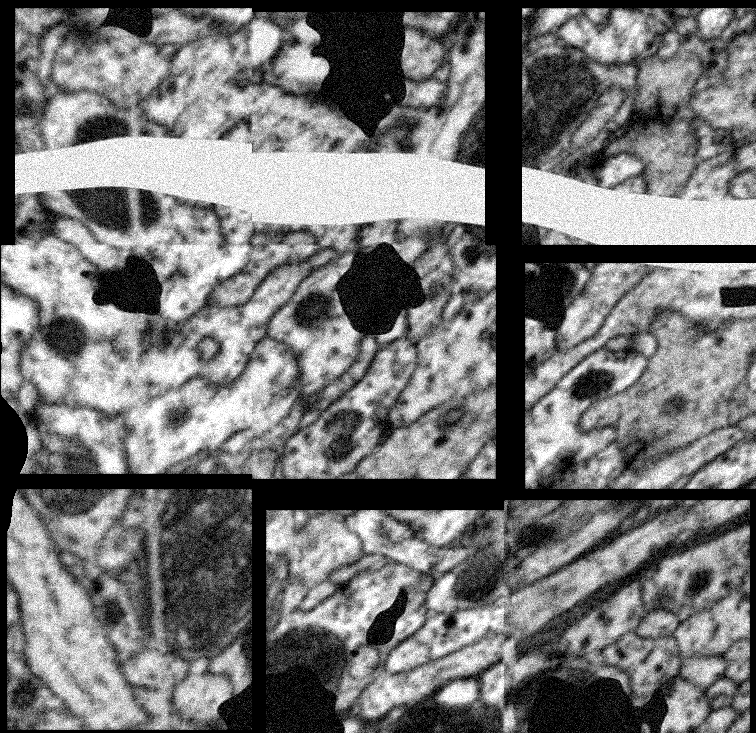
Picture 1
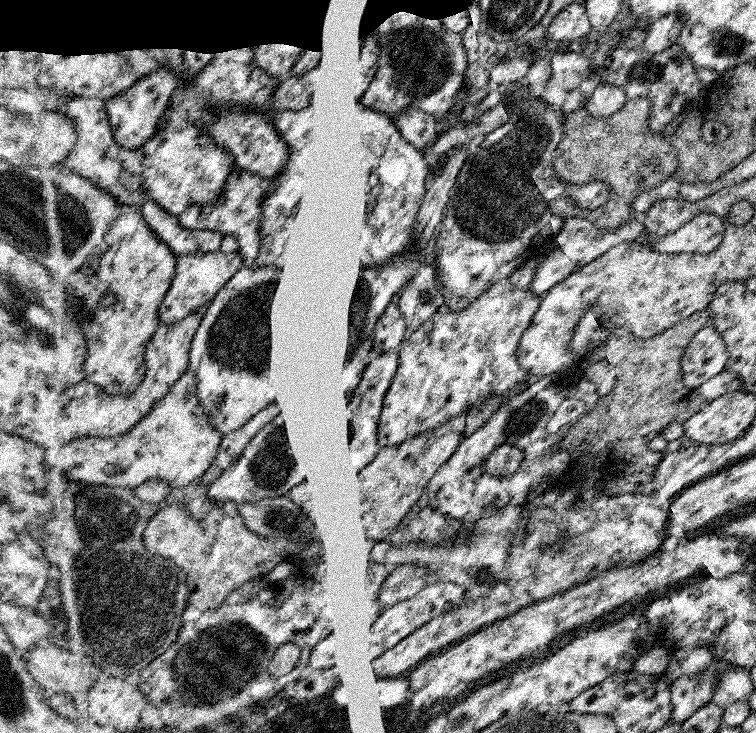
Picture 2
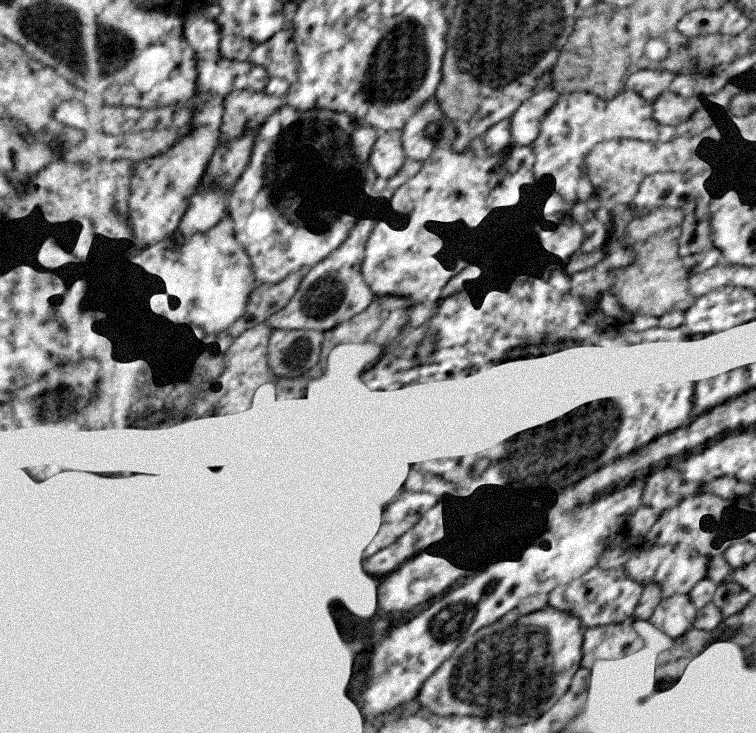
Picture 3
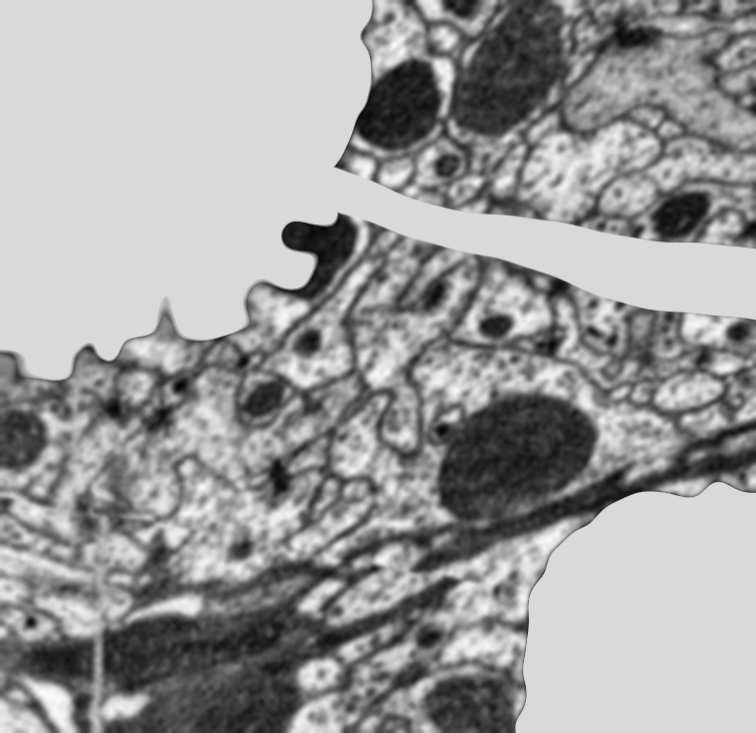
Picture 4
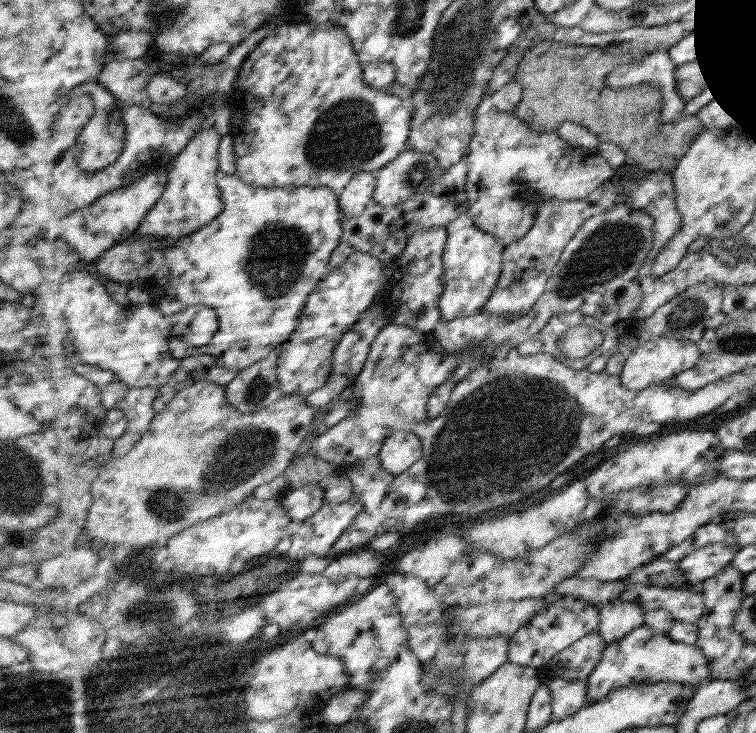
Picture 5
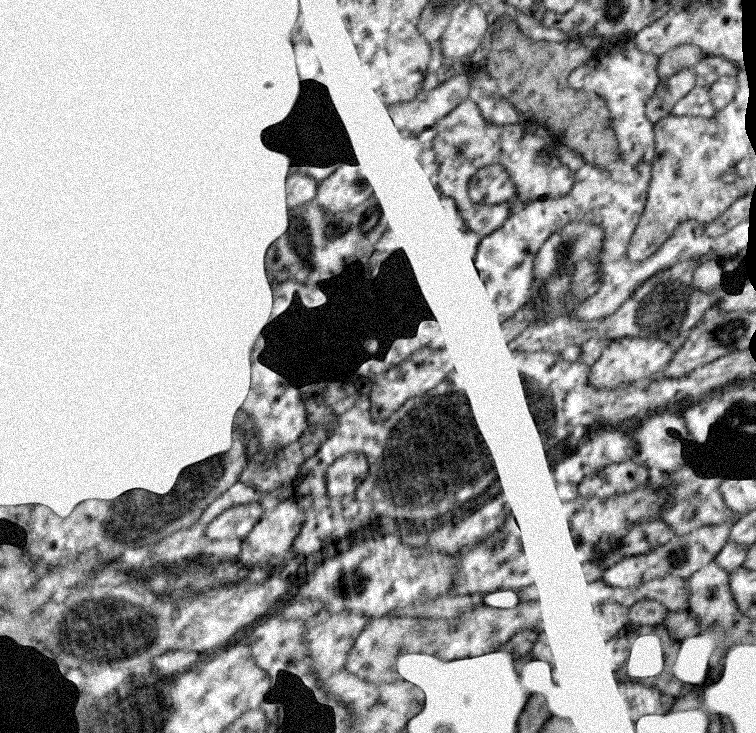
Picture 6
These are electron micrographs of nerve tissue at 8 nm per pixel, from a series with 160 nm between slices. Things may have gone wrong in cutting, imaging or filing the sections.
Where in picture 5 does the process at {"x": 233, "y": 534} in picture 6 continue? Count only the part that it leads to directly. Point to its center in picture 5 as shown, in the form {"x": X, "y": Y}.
{"x": 305, "y": 503}

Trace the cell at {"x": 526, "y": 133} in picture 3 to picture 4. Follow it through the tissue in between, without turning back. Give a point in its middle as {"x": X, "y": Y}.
{"x": 506, "y": 178}

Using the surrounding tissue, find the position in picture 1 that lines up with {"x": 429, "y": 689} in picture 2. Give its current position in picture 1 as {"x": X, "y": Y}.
{"x": 476, "y": 696}

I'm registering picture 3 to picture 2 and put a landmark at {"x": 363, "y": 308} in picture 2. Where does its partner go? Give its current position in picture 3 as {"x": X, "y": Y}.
{"x": 349, "y": 143}

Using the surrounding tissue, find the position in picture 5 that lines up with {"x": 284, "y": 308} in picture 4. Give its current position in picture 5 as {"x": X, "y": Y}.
{"x": 258, "y": 311}

